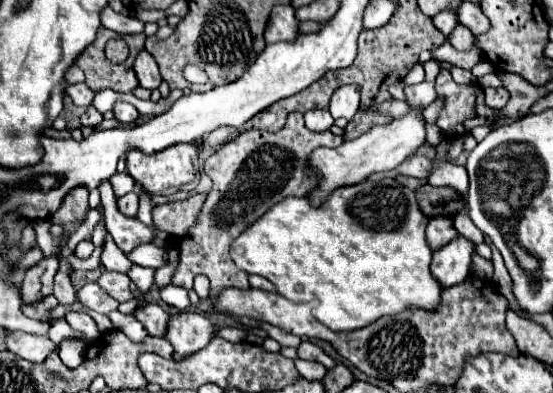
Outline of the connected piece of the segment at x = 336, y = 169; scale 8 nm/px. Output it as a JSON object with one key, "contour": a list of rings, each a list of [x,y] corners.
{"contour":[[[409,109],[407,115],[397,117],[387,125],[377,125],[367,133],[363,133],[361,137],[345,141],[335,149],[327,149],[327,147],[315,149],[309,163],[317,173],[321,173],[321,183],[317,189],[311,191],[311,199],[317,203],[321,201],[321,197],[327,197],[337,187],[355,185],[365,181],[371,173],[395,169],[399,163],[411,157],[425,143],[425,139],[427,139],[427,131],[425,131],[423,109]]]}

